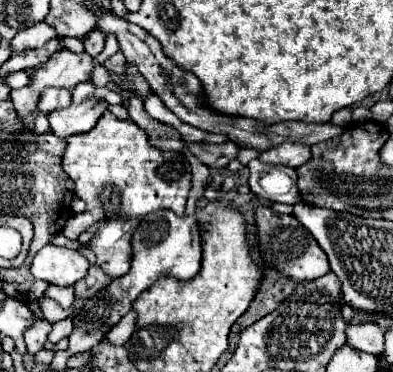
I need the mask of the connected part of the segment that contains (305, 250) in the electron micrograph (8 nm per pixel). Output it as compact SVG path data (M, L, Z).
M259 206L255 212L257 218L257 232L259 232L259 250L263 260L279 262L279 272L285 276L291 276L293 280L315 280L329 272L329 262L325 252L319 248L319 244L313 240L311 232L295 218L295 216L275 216L271 208Z

